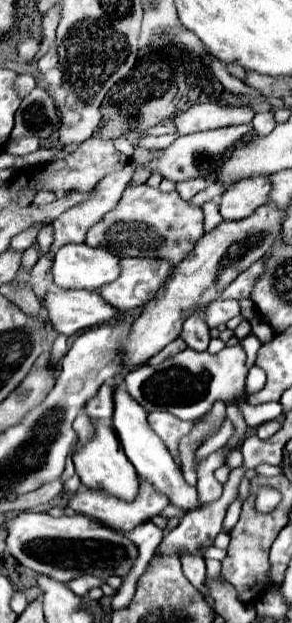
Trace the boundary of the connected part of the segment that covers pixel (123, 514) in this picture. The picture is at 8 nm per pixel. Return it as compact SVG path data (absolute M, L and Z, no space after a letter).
M139 478L139 492L137 492L137 498L133 502L125 502L125 500L119 500L119 498L113 498L111 494L107 492L99 492L99 490L91 490L91 488L85 488L85 490L77 490L75 494L69 494L69 508L73 508L75 512L79 514L85 514L117 532L129 532L133 530L135 526L143 524L143 522L149 522L153 516L157 516L167 504L169 500L165 498L165 494L153 490L153 484L147 482L145 478Z

